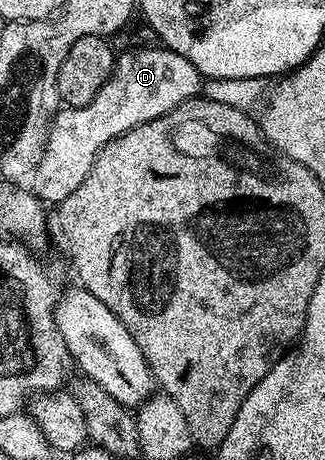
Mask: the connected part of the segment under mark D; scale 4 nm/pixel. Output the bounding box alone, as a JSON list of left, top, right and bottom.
[30,47,202,203]

